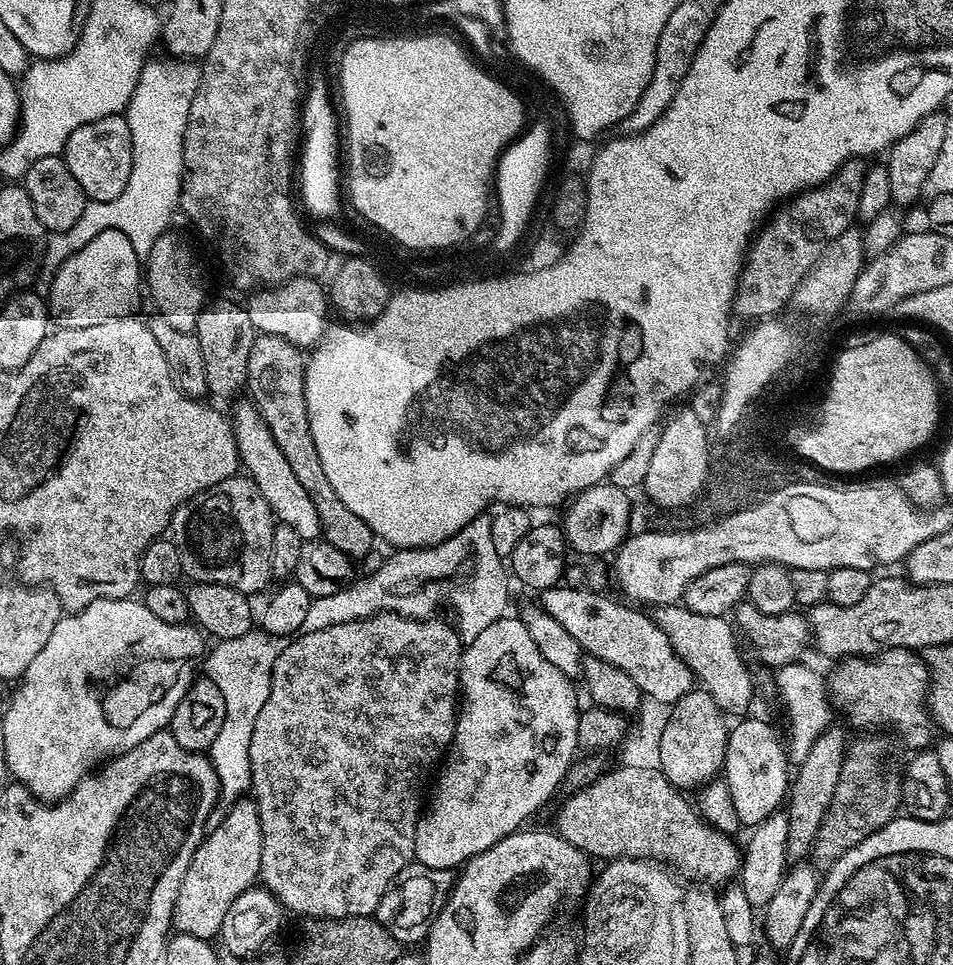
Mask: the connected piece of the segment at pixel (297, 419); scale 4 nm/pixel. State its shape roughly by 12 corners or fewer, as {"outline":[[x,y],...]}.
{"outline":[[257,335],[247,391],[318,510],[322,539],[354,562],[370,526],[338,498],[310,434],[306,356]]}

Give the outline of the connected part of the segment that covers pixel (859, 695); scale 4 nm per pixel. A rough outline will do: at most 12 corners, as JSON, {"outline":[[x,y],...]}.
{"outline":[[906,648],[843,657],[831,707],[912,750],[934,733],[927,663]]}

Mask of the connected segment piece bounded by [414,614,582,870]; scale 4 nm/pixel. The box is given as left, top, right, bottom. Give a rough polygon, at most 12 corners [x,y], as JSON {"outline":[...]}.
{"outline":[[515,615],[460,658],[419,863],[459,869],[565,783],[582,711]]}

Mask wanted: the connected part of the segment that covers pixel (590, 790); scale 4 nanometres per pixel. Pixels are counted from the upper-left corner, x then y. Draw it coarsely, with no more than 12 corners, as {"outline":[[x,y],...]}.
{"outline":[[620,764],[554,828],[600,862],[673,860],[709,885],[741,845],[661,770]]}

